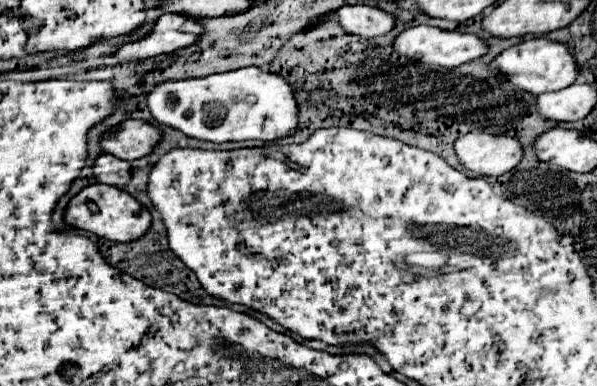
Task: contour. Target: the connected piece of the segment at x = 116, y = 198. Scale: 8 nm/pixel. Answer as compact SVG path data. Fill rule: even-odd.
M91 184L87 188L83 188L67 206L65 212L65 222L69 222L71 226L79 228L79 230L87 230L93 232L101 238L113 240L113 242L131 242L131 240L139 240L151 226L151 214L149 210L139 204L129 192L115 188L115 186L105 186L105 184ZM87 202L95 202L97 204L97 214L93 214L87 208Z

